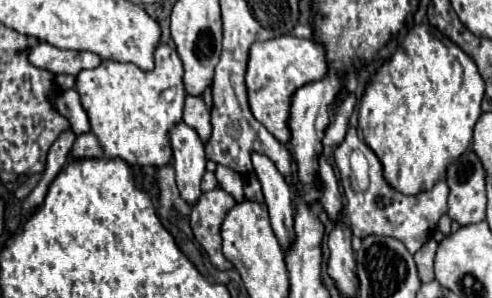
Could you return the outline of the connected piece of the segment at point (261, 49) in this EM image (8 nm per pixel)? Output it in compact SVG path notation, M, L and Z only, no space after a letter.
M283 35L269 41L257 41L249 49L245 85L247 97L253 117L267 127L267 131L281 143L289 143L289 103L291 95L297 87L317 81L327 73L325 49L313 39L299 39L291 35Z

